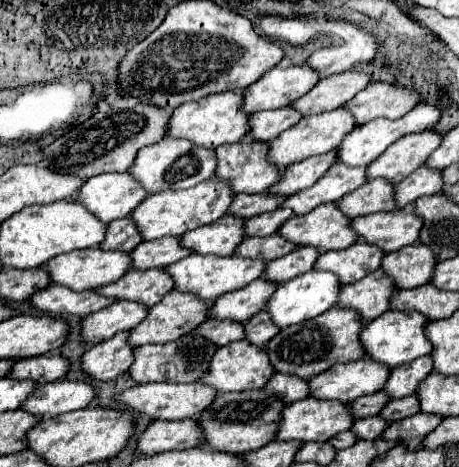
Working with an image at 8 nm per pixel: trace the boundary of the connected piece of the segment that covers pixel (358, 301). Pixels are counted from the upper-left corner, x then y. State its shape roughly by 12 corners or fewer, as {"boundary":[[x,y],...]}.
{"boundary":[[377,269],[341,289],[339,307],[365,321],[389,311],[397,287]]}

